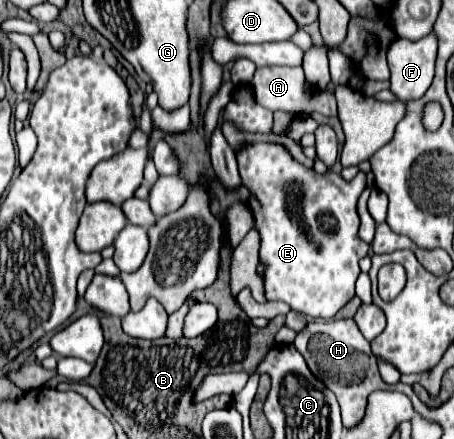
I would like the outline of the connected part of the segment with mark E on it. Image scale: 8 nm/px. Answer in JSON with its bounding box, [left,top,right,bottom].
[237,142,369,320]

